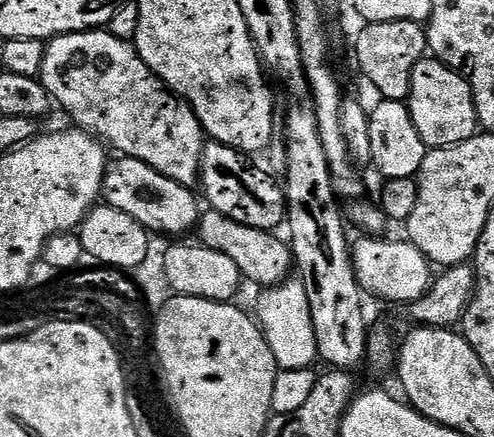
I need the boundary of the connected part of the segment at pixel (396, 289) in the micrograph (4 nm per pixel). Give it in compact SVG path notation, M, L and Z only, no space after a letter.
M361 236L351 246L353 275L366 295L374 294L385 302L418 302L429 290L434 281L434 267L426 254L419 252L415 244L408 240L402 242L380 242L377 236Z

